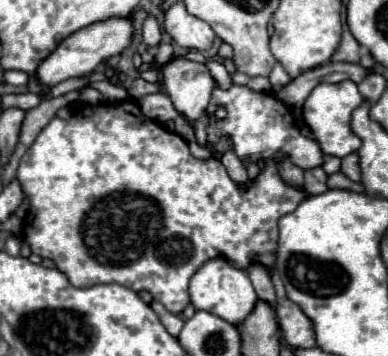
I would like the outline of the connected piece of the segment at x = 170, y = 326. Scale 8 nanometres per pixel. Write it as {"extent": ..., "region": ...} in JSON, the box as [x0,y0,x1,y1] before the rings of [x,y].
{"extent":[151,300,185,338],"region":[[[153,300],[153,302],[151,302],[151,308],[153,308],[153,310],[155,310],[155,314],[159,316],[161,324],[165,326],[165,330],[167,330],[167,332],[169,332],[173,338],[177,338],[185,322],[183,322],[183,320],[181,320],[177,314],[167,312],[167,308],[165,308],[161,302],[157,302],[157,300]]]}

